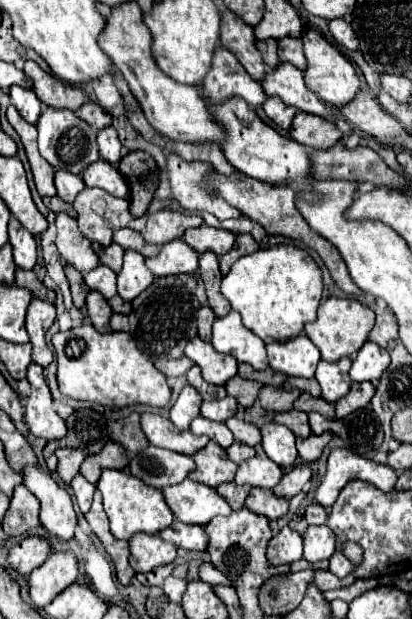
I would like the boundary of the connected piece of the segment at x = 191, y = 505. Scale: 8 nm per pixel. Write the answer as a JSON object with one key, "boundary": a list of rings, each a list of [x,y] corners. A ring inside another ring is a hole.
{"boundary":[[[188,478],[176,486],[168,486],[162,490],[166,504],[174,512],[174,516],[182,522],[190,524],[208,524],[214,516],[230,514],[228,502],[210,486],[190,482]]]}

